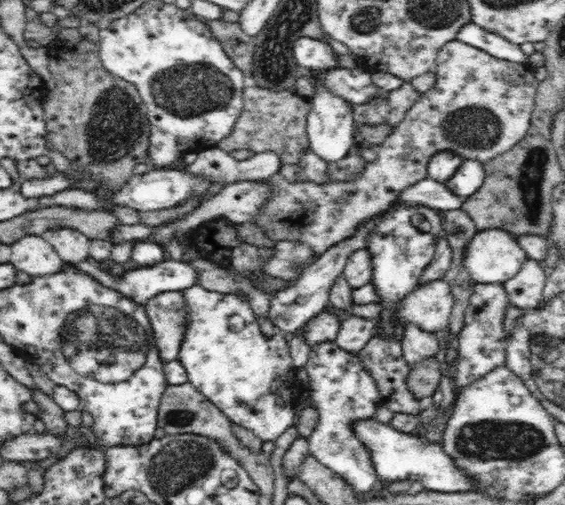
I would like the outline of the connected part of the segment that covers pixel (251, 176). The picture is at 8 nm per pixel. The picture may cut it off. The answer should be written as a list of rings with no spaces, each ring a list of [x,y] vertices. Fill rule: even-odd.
[[[217,146],[196,153],[197,158],[181,170],[189,174],[202,174],[213,184],[231,184],[239,180],[263,180],[279,172],[279,156],[274,152],[260,152],[245,160],[236,160]]]

